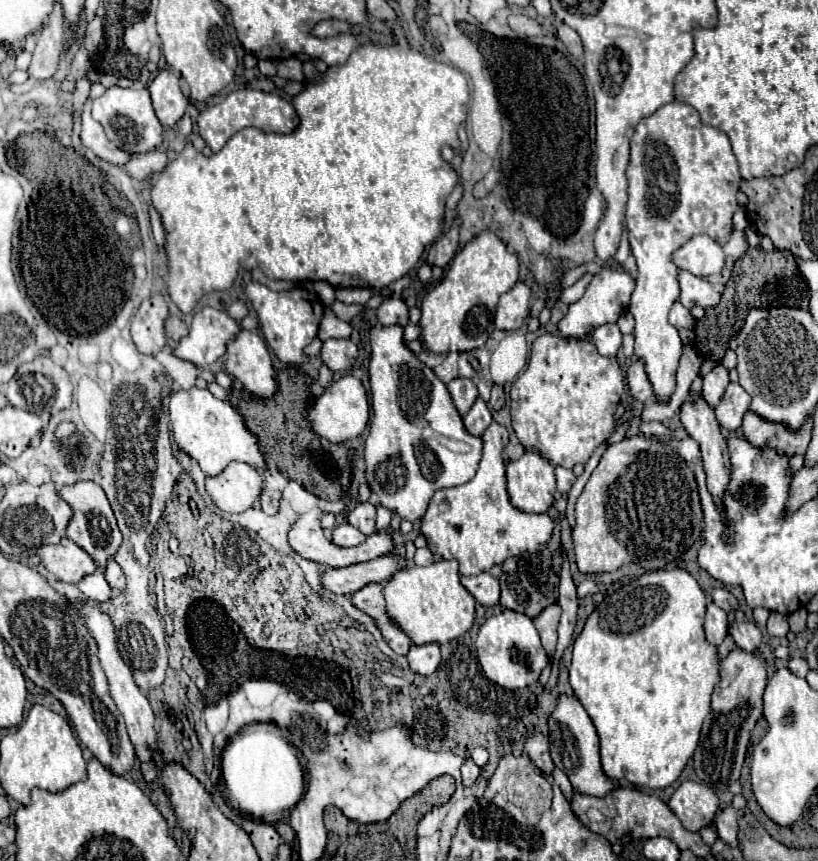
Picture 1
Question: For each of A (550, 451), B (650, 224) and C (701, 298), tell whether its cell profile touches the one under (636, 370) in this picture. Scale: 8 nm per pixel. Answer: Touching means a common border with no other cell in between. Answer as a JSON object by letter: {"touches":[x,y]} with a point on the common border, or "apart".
{"A":{"touches":[624,380]},"B":{"touches":[647,375]},"C":"apart"}

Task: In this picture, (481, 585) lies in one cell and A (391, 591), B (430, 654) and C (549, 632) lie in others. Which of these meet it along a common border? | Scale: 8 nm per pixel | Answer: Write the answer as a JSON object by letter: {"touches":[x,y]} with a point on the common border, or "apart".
{"A":{"touches":[466,589]},"B":"apart","C":"apart"}

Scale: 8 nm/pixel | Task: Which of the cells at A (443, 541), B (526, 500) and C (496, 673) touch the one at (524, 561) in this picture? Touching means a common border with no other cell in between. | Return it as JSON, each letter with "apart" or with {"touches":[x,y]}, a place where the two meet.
{"A":{"touches":[521,554]},"B":"apart","C":{"touches":[517,611]}}

